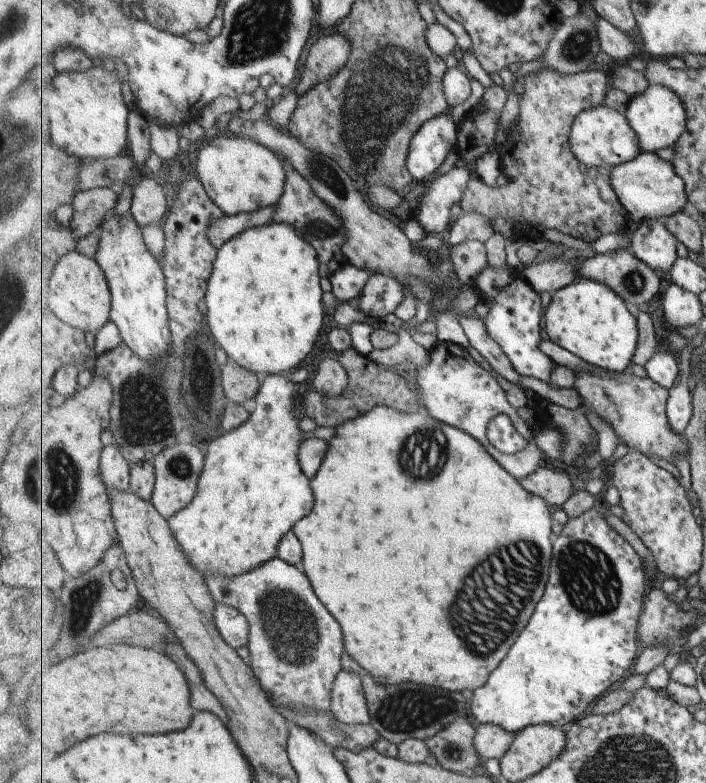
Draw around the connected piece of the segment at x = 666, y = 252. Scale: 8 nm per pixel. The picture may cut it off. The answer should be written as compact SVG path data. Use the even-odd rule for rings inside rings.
M647 219L638 224L631 237L631 249L640 260L653 269L672 270L679 240L668 230L662 219Z

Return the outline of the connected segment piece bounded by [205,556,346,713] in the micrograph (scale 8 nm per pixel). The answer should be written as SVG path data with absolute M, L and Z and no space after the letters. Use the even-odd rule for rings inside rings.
M279 556L258 568L238 577L209 573L205 576L207 587L216 604L234 607L250 622L250 664L254 676L260 681L273 702L298 709L313 708L316 711L332 712L333 686L341 669L341 654L346 650L341 624L318 598L310 579L303 568L287 563Z

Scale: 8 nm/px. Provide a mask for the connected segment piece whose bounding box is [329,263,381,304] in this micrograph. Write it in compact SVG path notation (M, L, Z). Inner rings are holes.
M351 263L335 272L329 280L332 284L331 292L337 299L337 303L347 303L349 300L353 300L353 298L362 295L369 280L378 273L381 272L355 267Z

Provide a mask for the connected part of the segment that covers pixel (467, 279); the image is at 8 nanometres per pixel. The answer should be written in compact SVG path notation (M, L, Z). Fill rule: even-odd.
M468 239L455 245L450 258L458 276L457 282L469 286L473 286L474 278L489 265L486 244L479 240Z

